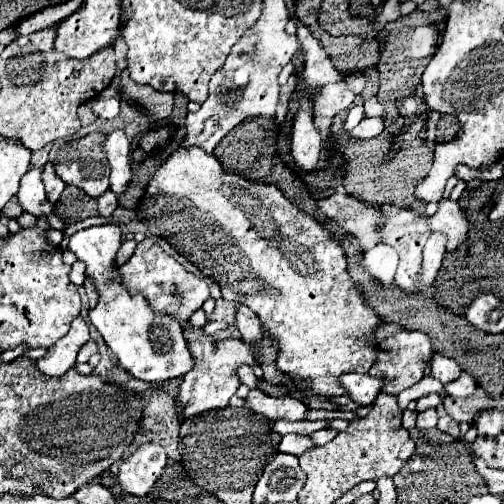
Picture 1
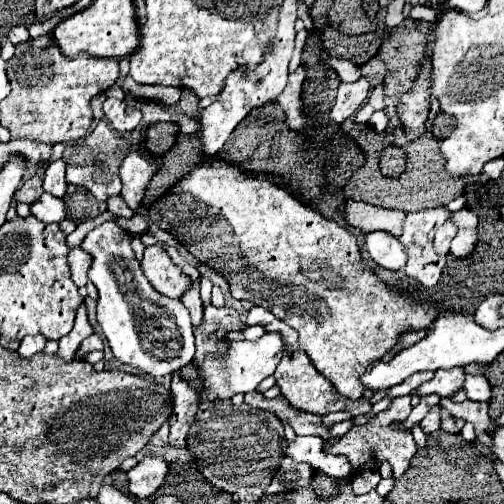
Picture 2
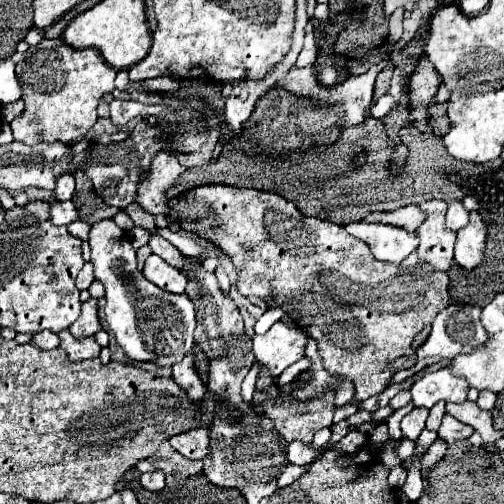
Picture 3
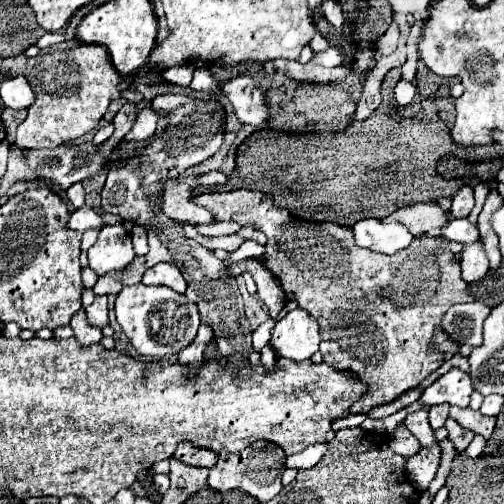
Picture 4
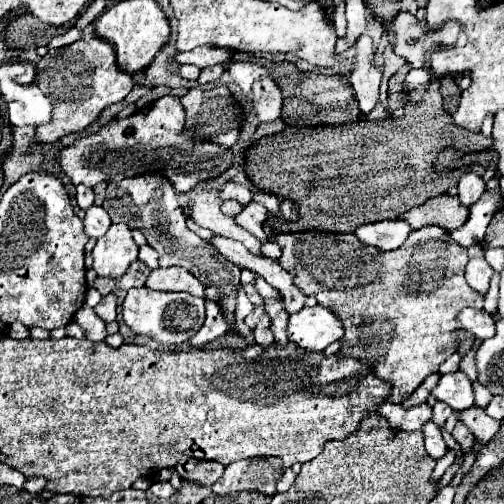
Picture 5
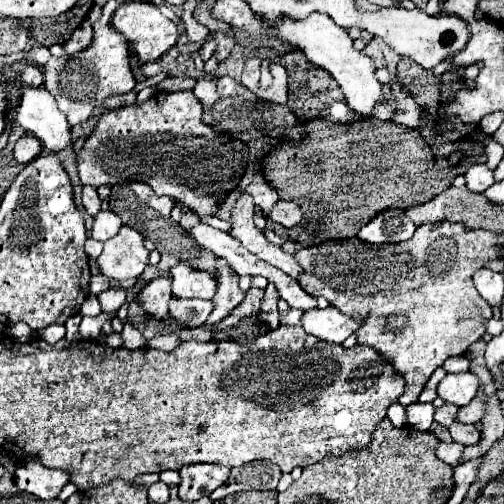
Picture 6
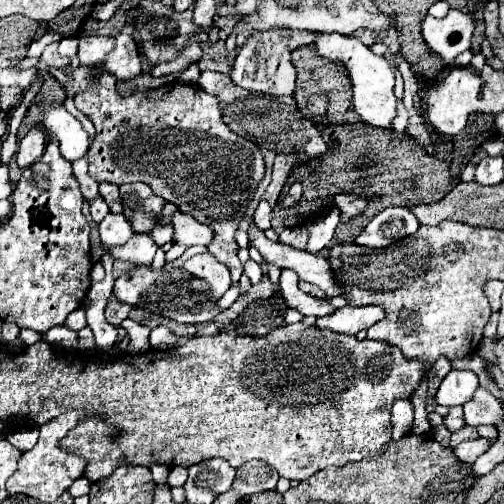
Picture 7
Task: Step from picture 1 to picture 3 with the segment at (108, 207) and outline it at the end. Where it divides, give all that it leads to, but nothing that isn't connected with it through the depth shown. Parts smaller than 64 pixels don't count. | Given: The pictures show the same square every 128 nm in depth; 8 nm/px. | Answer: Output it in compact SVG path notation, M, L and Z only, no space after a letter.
M130 204L126 210L124 210L130 218L132 218L132 222L134 222L134 226L140 226L140 228L146 228L146 230L150 230L150 232L154 232L156 230L156 224L154 224L154 216L152 214L148 214L148 212L144 212L138 204Z

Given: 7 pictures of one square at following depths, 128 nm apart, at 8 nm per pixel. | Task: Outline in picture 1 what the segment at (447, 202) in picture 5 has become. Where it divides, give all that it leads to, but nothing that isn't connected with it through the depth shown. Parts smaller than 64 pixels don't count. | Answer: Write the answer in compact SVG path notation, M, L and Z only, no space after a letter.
M334 194L330 198L324 198L318 202L320 212L324 212L326 218L334 220L344 232L352 234L356 242L360 244L362 252L376 246L380 240L378 232L378 218L380 212L366 208L360 200L346 194Z

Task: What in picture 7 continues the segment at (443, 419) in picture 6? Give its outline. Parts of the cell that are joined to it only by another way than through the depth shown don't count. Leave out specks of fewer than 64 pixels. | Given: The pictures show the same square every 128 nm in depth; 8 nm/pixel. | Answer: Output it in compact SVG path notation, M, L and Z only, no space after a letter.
M452 406L452 408L448 410L448 414L444 416L444 426L446 426L450 432L456 432L456 430L460 430L460 426L464 426L462 406Z

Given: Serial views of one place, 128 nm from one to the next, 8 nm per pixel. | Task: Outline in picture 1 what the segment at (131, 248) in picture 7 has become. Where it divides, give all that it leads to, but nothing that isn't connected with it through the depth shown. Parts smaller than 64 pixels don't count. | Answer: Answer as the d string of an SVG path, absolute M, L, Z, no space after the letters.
M116 224L84 228L70 236L68 248L86 264L86 276L96 282L96 290L100 294L98 306L90 310L90 322L116 354L120 366L134 378L144 382L166 382L184 376L188 368L192 368L192 354L182 338L182 326L168 320L168 316L160 316L160 312L152 312L140 294L126 292L120 284L118 266L114 262L120 244L122 236Z

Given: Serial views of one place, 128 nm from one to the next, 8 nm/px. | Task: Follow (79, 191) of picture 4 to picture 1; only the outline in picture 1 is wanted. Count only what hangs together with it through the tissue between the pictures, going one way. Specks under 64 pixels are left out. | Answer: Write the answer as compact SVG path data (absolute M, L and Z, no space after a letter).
M46 164L46 166L44 166L42 180L44 180L44 186L46 186L48 202L50 202L50 204L54 204L54 202L60 198L60 194L62 194L62 190L64 190L64 186L66 186L66 184L56 176L56 172L54 172L54 166L52 166L52 164Z

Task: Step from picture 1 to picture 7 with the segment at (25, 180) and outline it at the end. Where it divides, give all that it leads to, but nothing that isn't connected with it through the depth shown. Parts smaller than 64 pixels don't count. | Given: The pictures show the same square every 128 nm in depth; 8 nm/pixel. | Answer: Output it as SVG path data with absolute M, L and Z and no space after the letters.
M112 212L98 224L98 230L100 230L100 242L104 246L126 244L128 236L134 232L124 214L112 214Z

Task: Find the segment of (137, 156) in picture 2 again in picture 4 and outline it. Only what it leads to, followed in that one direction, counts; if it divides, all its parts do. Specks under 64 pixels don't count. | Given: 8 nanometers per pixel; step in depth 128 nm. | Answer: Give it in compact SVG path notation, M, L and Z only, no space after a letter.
M206 172L198 176L176 176L164 182L160 210L178 222L192 222L192 224L208 224L214 222L212 214L196 204L192 204L192 190L200 184L224 184L226 176L222 172Z

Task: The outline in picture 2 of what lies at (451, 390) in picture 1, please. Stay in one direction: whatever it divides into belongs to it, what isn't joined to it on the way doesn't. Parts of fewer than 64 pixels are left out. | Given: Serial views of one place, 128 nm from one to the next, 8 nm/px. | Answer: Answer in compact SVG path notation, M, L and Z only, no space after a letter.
M466 374L462 390L466 392L468 400L484 400L484 402L490 400L490 384L488 384L488 380L484 376Z

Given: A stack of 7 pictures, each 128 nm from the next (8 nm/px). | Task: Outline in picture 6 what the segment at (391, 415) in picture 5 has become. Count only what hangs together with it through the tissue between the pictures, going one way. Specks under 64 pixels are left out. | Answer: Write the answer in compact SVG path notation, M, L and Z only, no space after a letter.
M414 402L406 406L406 424L412 426L414 430L430 430L434 422L434 406L432 404L422 404Z

